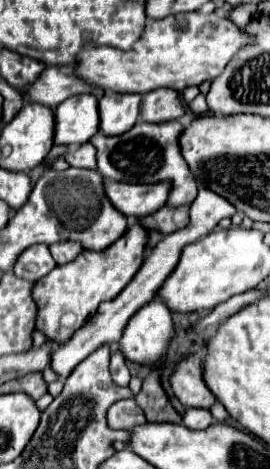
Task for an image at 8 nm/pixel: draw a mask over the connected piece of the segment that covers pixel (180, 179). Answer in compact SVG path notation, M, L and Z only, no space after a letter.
M170 120L166 124L148 124L148 122L136 122L128 132L120 136L104 136L94 134L92 144L98 150L98 170L104 176L104 180L116 180L116 182L130 182L130 184L158 184L158 182L170 182L170 194L166 200L166 206L184 206L190 204L196 198L198 180L192 176L192 170L188 168L186 160L180 152L180 134L184 126L178 120Z

